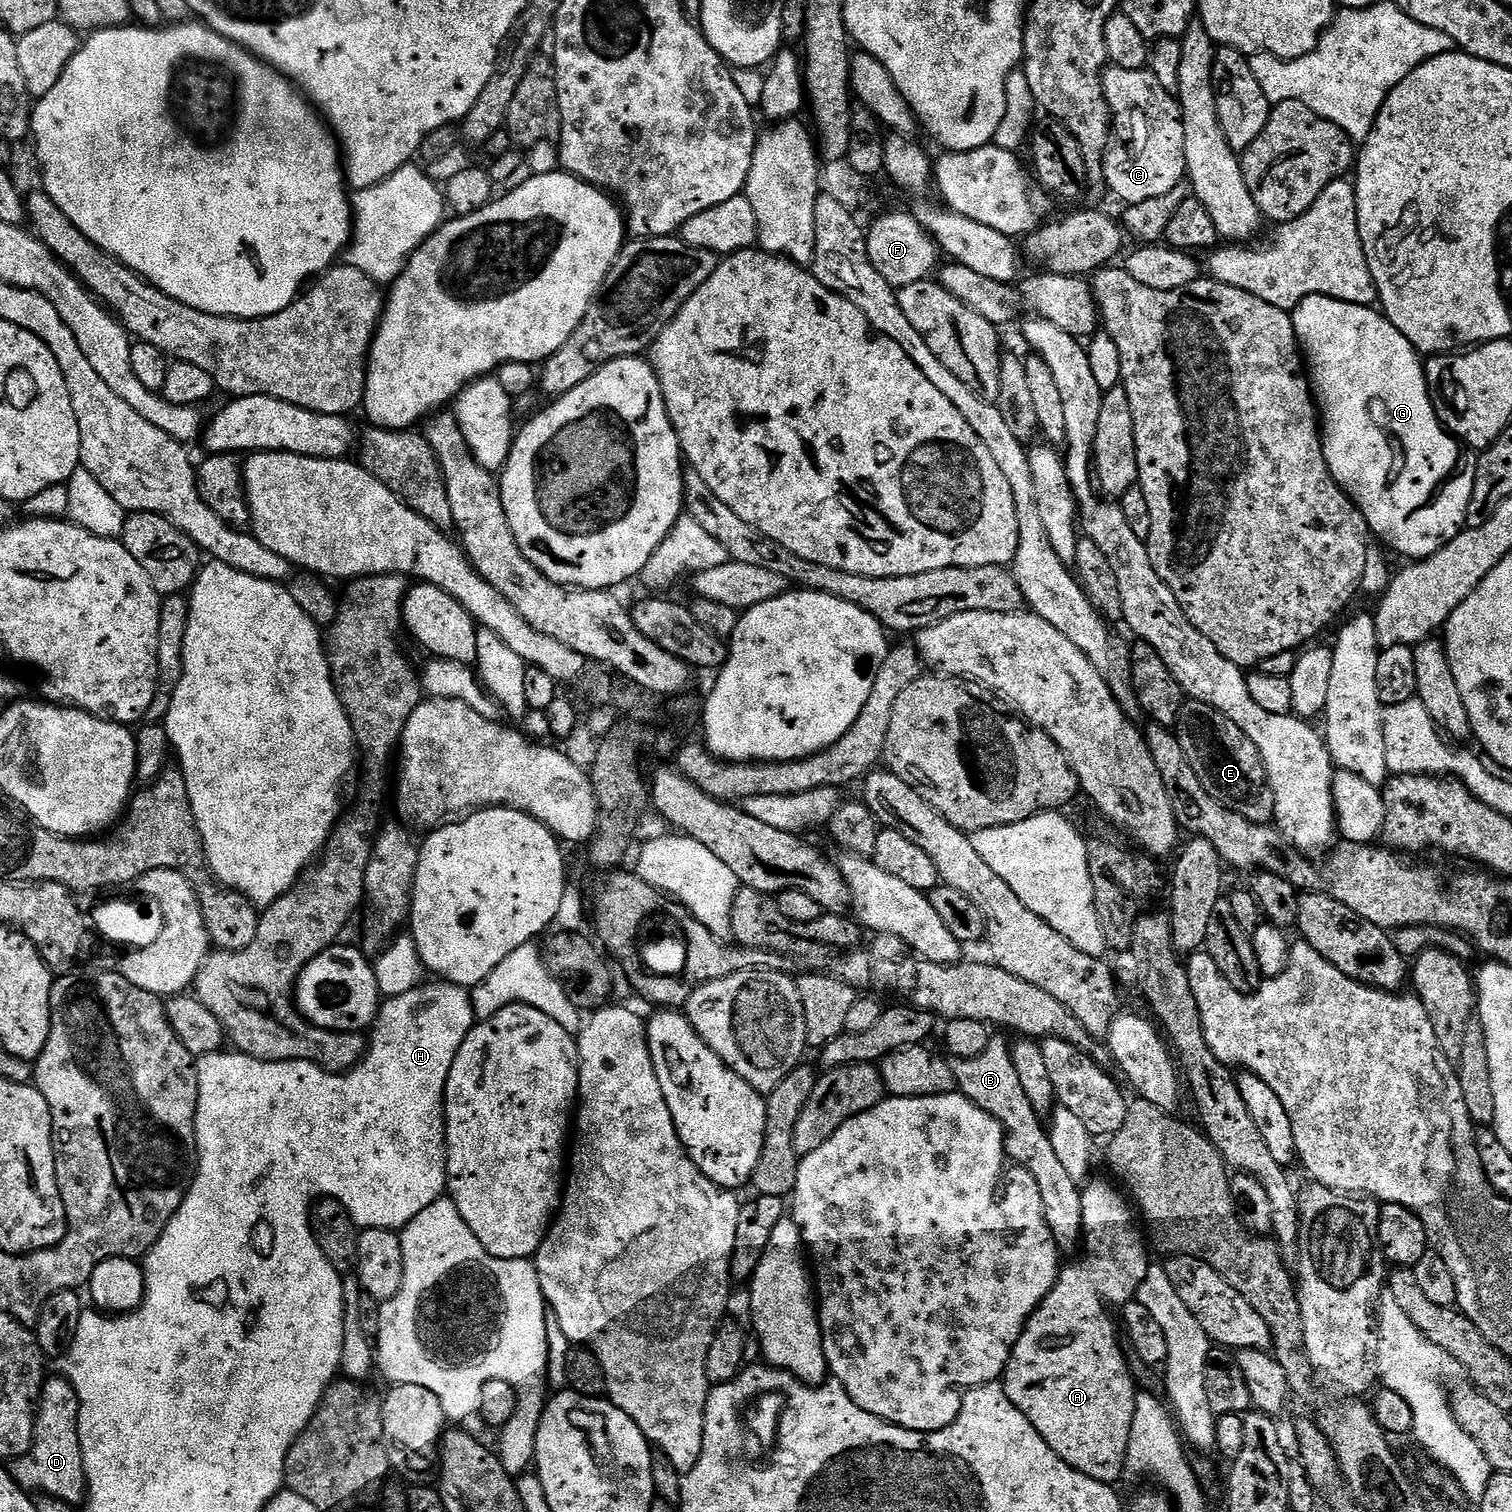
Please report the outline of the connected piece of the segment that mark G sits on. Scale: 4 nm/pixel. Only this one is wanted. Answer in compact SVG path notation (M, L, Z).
M1311 296L1302 301L1297 308L1291 309L1290 315L1296 331L1296 343L1300 345L1302 359L1306 365L1306 375L1318 409L1326 466L1334 482L1355 502L1356 509L1363 514L1365 522L1368 523L1369 533L1375 539L1377 536L1381 540L1379 541L1381 545L1389 544L1398 555L1408 556L1404 558L1409 561L1424 560L1430 554L1442 550L1446 542L1458 538L1458 534L1466 527L1466 510L1470 506L1470 494L1474 494L1477 457L1436 417L1436 411L1430 402L1428 383L1424 377L1424 366L1416 349L1383 314L1367 304L1351 304L1329 296Z

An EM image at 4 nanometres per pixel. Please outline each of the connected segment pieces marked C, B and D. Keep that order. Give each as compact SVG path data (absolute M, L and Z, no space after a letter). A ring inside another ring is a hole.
M1105 67L1102 73L1104 101L1112 118L1112 135L1104 152L1104 184L1125 205L1170 194L1186 176L1186 154L1180 117L1180 101L1162 90L1147 67L1122 70Z
M989 1039L986 1050L969 1060L961 1060L952 1064L952 1073L956 1076L956 1088L961 1096L966 1097L974 1106L986 1110L1004 1130L1004 1151L1007 1159L1017 1168L1024 1168L1034 1178L1034 1186L1038 1186L1038 1194L1042 1196L1042 1206L1044 1207L1044 1221L1054 1238L1057 1249L1061 1253L1067 1254L1076 1248L1076 1243L1082 1240L1082 1202L1080 1194L1081 1185L1070 1174L1066 1174L1066 1169L1062 1167L1062 1161L1054 1154L1054 1146L1050 1146L1045 1125L1040 1124L1037 1109L1033 1108L1030 1098L1026 1098L1026 1090L1022 1090L1022 1082L1018 1082L1018 1070L1014 1070L1012 1062L1012 1050L1009 1041Z
M56 1420L52 1428L41 1427L32 1450L18 1460L11 1461L10 1473L17 1486L29 1494L53 1496L73 1506L85 1503L87 1482L80 1449L80 1435L75 1423Z

